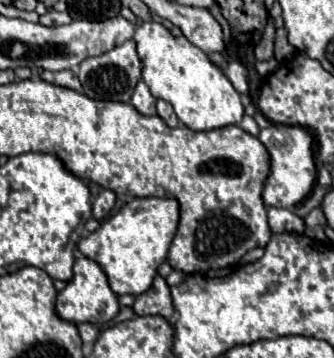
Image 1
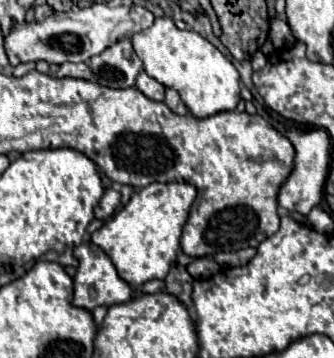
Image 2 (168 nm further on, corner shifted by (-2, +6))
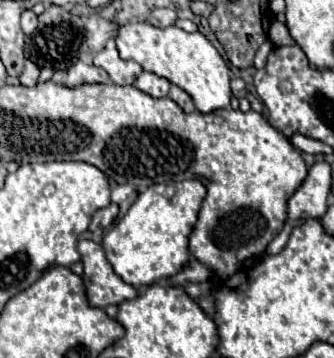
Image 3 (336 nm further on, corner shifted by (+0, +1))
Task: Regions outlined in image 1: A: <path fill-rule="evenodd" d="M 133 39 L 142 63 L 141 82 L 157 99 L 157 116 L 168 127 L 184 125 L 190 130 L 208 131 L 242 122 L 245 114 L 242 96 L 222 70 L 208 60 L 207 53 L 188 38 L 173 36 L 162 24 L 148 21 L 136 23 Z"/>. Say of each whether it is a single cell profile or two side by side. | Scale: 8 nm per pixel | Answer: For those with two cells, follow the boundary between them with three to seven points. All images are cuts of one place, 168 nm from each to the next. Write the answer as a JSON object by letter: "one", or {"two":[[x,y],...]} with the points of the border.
{"A":{"two":[[157,99],[165,99],[171,105],[177,120],[181,124]]}}

